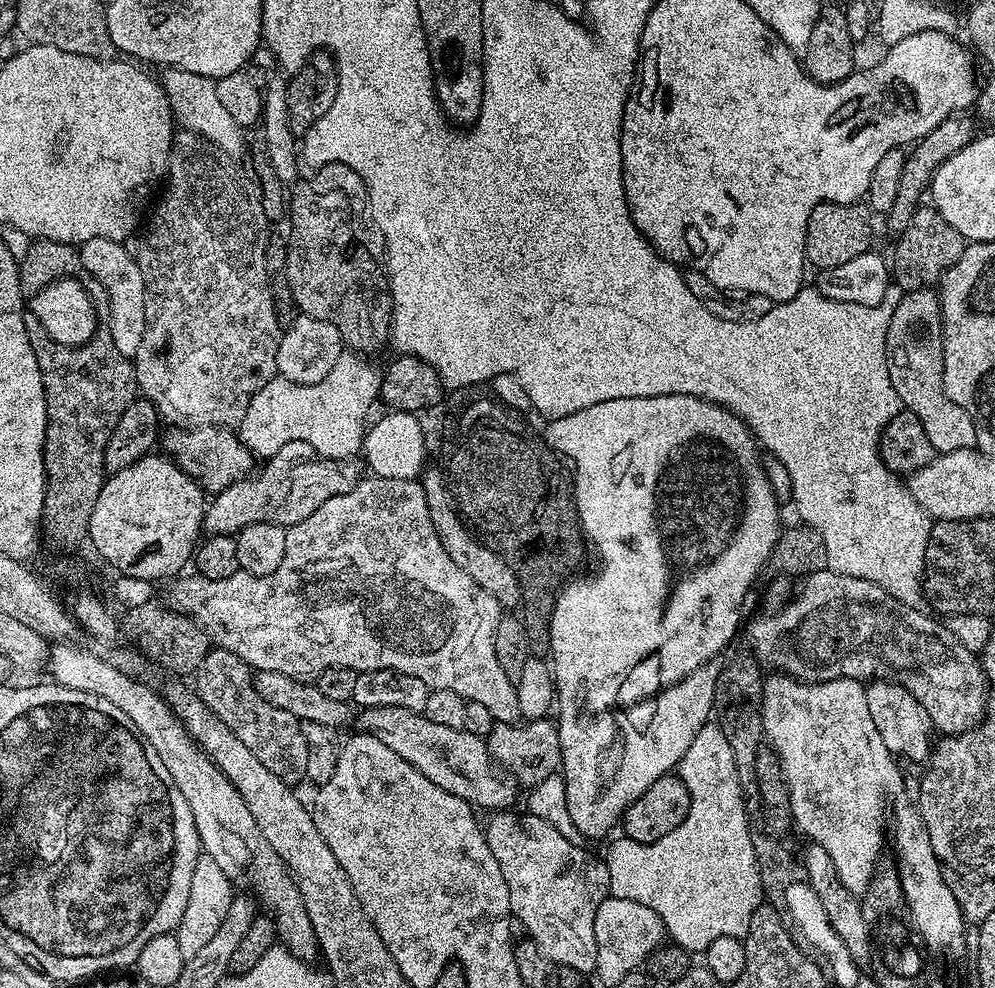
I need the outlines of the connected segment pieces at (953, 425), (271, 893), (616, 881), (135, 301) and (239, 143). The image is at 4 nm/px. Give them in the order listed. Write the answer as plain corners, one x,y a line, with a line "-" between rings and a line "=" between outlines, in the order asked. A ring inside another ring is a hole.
931,287
904,293
890,318
884,353
886,366
890,370
890,382
901,405
913,412
918,422
922,422
922,430
926,430
926,438
930,438
930,446
934,446
936,453
976,448
974,422
970,414
950,402
944,394
940,298
=
76,642
51,645
46,665
47,671
52,671
51,679
70,690
82,690
106,698
106,702
118,706
118,710
138,726
142,738
146,738
150,746
154,746
154,754
162,758
162,766
170,770
174,786
182,790
182,798
186,798
190,814
194,814
194,826
198,830
203,855
214,858
222,874
226,874
233,885
240,886
245,880
253,888
251,891
259,907
276,921
276,934
283,947
290,949
300,960
315,961
318,956
316,935
314,926
310,926
302,894
296,889
294,878
288,873
282,858
278,858
262,830
258,830
258,822
254,822
254,814
250,814
246,802
242,802
242,794
234,790
226,774
222,774
219,766
197,747
157,689
155,692
150,685
143,684
143,679
122,674
122,670
110,666
103,655
95,656
78,645
=
706,723
698,734
694,734
690,750
680,759
678,775
688,787
686,818
674,826
670,834
662,834
658,842
639,844
627,838
614,841
606,855
610,874
608,890
613,896
630,898
630,902
640,902
654,910
654,914
662,918
671,943
690,954
703,954
714,938
747,936
750,918
754,918
754,910
758,910
762,902
760,875
752,845
753,829
748,828
750,813
738,782
738,770
734,770
734,750
730,750
730,742
726,742
726,734
722,734
719,723
=
90,238
86,243
79,245
80,261
82,266
102,286
106,286
106,294
110,298
110,314
112,315
106,323
110,326
110,334
114,338
114,346
118,354
134,358
138,354
138,346
142,346
142,334
146,334
146,286
142,278
140,264
131,251
124,249
125,245
119,240
110,238
=
181,68
163,69
160,81
167,96
175,121
185,130
198,133
228,156
240,158
247,149
246,132
234,121
223,103
219,101
216,81
206,75
191,74
-
181,123
181,124
180,124

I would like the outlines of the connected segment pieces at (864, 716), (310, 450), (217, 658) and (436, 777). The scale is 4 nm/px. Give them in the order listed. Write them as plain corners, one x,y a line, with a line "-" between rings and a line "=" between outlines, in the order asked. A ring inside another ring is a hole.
791,675
772,676
763,681
762,695
760,697
760,717
764,727
764,739
767,747
776,751
776,757
780,759
782,774
788,784
788,804
792,807
792,820
809,837
811,843
822,846
826,854
830,854
830,862
834,862
836,877
846,886
846,890
853,894
863,894
869,891
868,883
872,880
872,871
876,868
876,859
880,856
880,847
884,844
884,796
892,796
900,787
904,780
900,777
901,765
897,757
892,755
890,750
886,750
886,742
882,742
874,722
870,718
870,709
866,706
865,685
859,680
851,680
845,676
840,676
836,680
821,680
819,682
799,682
795,684
791,680
=
297,440
286,442
286,446
282,446
274,455
263,461
264,468
257,467
246,478
226,486
226,490
215,493
207,501
204,510
203,531
208,536
230,536
240,532
246,526
258,522
277,524
286,530
290,525
302,522
302,518
310,518
310,514
314,514
314,510
318,510
318,506
322,506
322,502
327,502
329,498
338,498
338,494
346,494
350,490
354,490
354,486
359,484
362,479
361,465
359,463
356,465
356,462
352,458
346,460
318,458
314,446
=
219,646
213,647
202,658
202,666
194,674
194,687
202,702
210,706
238,739
245,744
277,778
282,782
296,786
299,780
306,777
306,740
302,738
302,723
294,714
286,714
286,710
278,710
278,706
270,706
262,694
258,694
254,683
253,669
249,668
238,654
=
374,706
373,708
359,709
358,724
359,720
361,733
378,738
378,742
390,746
390,750
394,750
394,754
398,754
403,760
410,762
410,766
414,766
414,770
426,774
426,778
430,778
430,782
434,782
434,786
442,786
442,790
446,790
446,794
454,794
458,798
462,798
465,804
472,805
473,809
508,810
515,805
512,803
516,800
518,785
507,772
498,767
497,761
493,760
492,755
488,753
485,737
470,734
464,727
438,726
438,722
430,722
430,718
426,718
424,713
402,710
398,706

